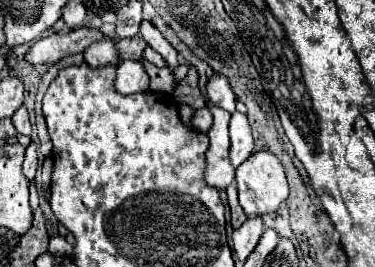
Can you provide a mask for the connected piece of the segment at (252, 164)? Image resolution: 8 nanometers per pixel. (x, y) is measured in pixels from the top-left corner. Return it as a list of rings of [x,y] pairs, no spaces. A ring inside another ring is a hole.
[[[258,151],[236,171],[240,205],[246,215],[274,213],[288,197],[288,183],[284,169],[276,155]]]

